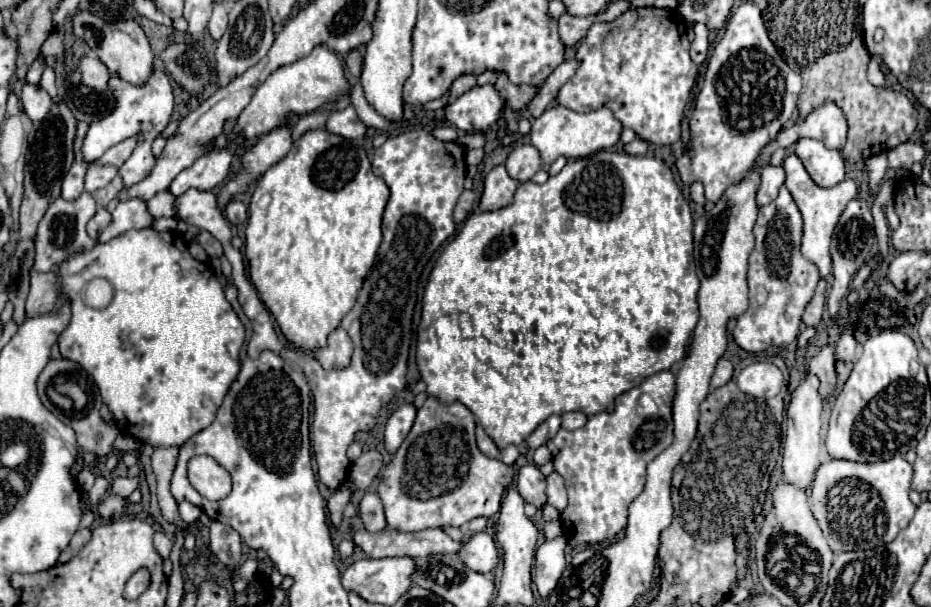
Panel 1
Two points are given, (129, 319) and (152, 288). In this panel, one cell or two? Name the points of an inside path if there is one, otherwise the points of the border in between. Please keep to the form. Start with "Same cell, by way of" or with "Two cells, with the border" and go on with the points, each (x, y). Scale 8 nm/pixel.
Same cell, by way of (138, 313)

